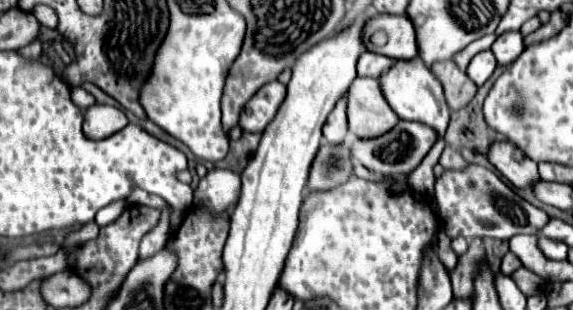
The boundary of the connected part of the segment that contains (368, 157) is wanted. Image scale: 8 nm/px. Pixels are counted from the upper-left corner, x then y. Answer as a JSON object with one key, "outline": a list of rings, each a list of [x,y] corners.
{"outline":[[[399,121],[395,129],[389,133],[375,137],[375,139],[355,139],[351,145],[351,153],[355,159],[359,159],[367,169],[381,173],[381,175],[409,175],[429,153],[433,143],[437,141],[437,133],[417,121]]]}

